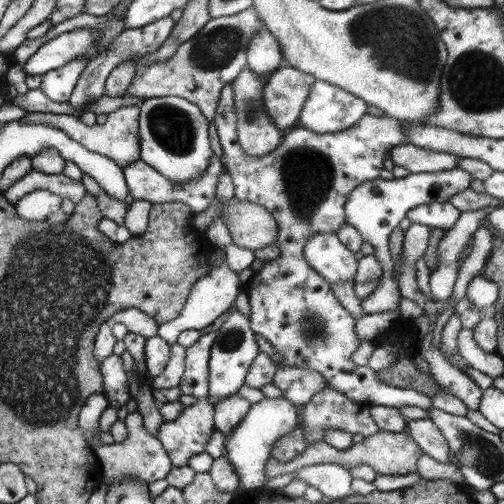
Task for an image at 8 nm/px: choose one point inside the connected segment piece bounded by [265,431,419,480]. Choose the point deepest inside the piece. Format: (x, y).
(388, 453)

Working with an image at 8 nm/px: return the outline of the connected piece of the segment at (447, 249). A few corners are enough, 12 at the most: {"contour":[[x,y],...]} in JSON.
{"contour":[[501,207],[463,211],[429,269],[433,301],[452,295],[459,263],[484,217]]}

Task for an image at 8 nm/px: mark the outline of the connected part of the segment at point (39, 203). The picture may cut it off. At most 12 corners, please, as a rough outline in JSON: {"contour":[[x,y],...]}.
{"contour":[[47,189],[21,196],[15,208],[23,219],[41,221],[61,199]]}

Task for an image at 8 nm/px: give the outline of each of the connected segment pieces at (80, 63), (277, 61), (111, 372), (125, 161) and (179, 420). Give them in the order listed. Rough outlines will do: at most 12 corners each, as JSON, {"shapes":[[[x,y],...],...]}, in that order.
{"shapes":[[[79,58],[41,74],[39,90],[67,102],[85,63]],[[259,30],[245,50],[246,67],[266,78],[284,64],[277,40]],[[121,358],[99,366],[103,405],[115,411],[130,400]],[[137,106],[88,127],[78,117],[26,112],[118,167],[140,160]],[[205,399],[156,431],[171,467],[203,452],[214,430]]]}

